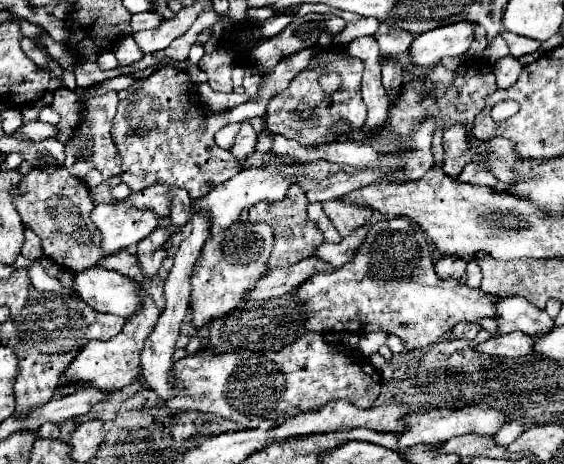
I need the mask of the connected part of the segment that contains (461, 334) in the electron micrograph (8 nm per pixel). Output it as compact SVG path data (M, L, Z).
M461 322L457 326L453 326L453 332L449 332L449 338L465 338L465 340L473 340L479 332L479 324L475 322Z

